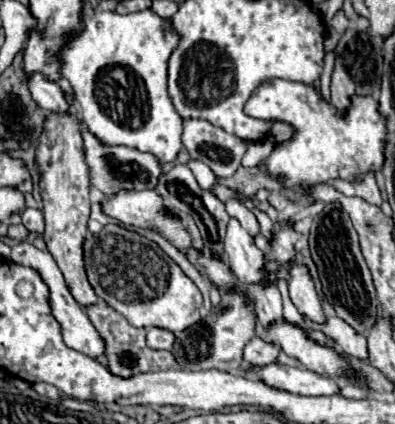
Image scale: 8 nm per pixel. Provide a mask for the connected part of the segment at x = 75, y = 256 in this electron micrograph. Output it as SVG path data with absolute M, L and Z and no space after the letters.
M72 105L68 115L52 113L44 125L44 133L38 143L36 151L36 161L40 169L40 193L42 193L42 203L44 203L44 241L58 263L66 285L74 299L78 301L80 307L90 307L100 303L96 297L94 289L90 287L86 273L84 273L84 263L82 263L82 241L88 231L86 221L90 215L90 201L88 201L88 191L90 191L90 177L88 177L88 167L84 165L84 147L82 147L82 137L80 137L80 119L76 115L76 109Z

